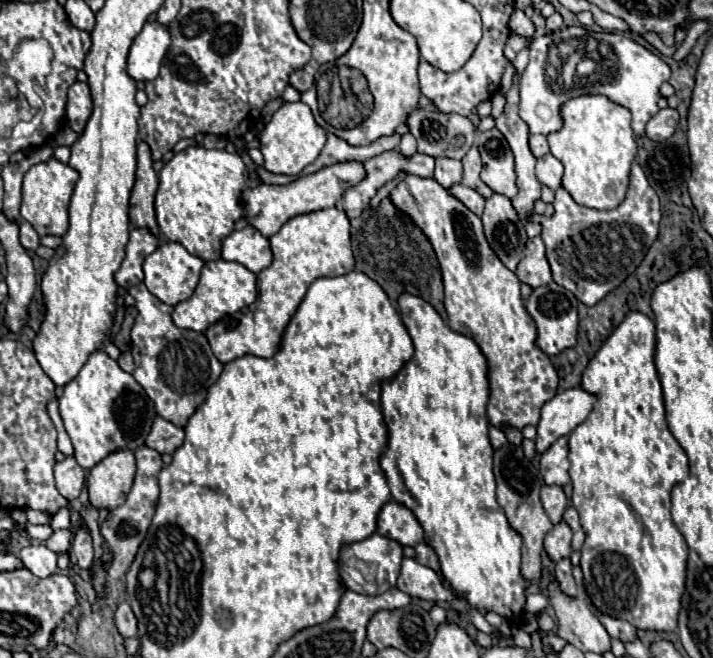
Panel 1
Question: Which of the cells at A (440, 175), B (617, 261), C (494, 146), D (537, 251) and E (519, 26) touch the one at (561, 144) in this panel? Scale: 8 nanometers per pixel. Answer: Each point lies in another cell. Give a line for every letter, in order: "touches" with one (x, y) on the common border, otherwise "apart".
A: apart
B: touches (595, 207)
C: apart
D: apart
E: apart

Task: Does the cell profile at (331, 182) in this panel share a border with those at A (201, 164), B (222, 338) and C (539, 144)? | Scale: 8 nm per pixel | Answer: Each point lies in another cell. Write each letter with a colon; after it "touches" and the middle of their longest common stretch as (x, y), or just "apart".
A: touches (241, 201)
B: touches (299, 215)
C: apart

